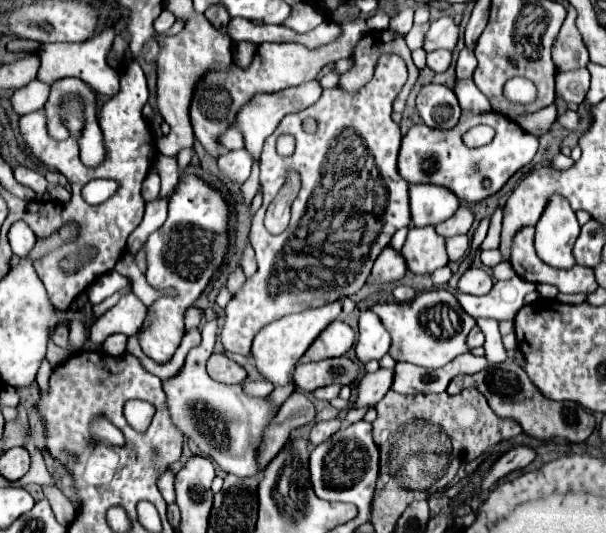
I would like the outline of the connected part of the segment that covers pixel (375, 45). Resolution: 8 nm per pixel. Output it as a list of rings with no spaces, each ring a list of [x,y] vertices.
[[[396,30],[368,32],[352,50],[352,68],[340,76],[338,86],[346,92],[358,92],[374,74],[376,60],[382,54],[398,54],[406,62],[406,42],[404,36]]]

